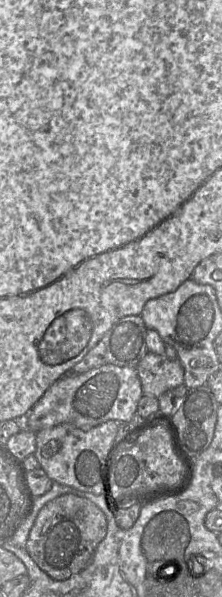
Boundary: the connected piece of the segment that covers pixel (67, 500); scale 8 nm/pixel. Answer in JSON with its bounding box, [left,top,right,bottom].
[25,494,107,581]

